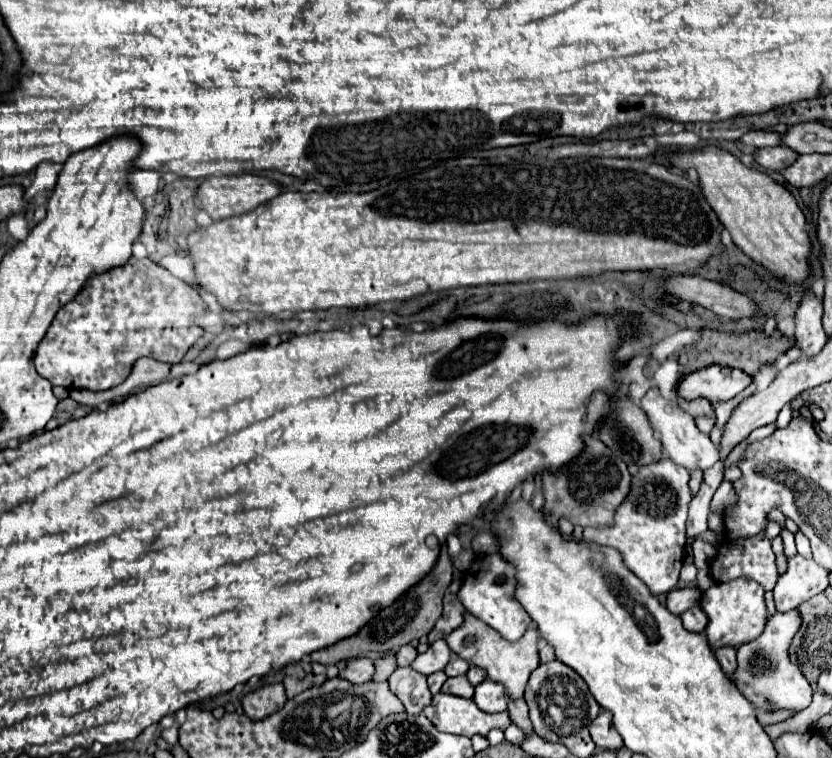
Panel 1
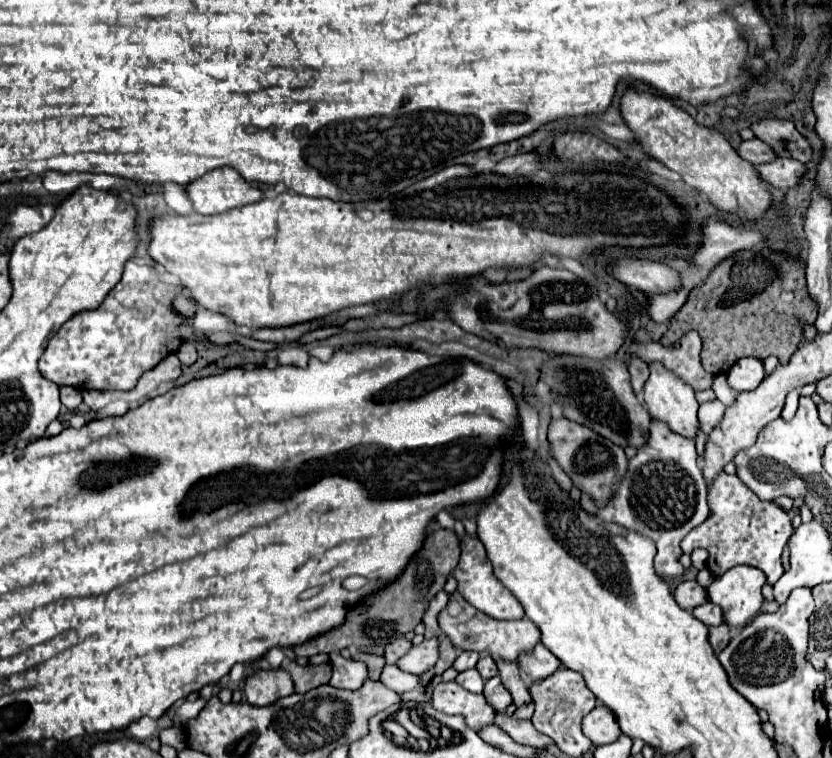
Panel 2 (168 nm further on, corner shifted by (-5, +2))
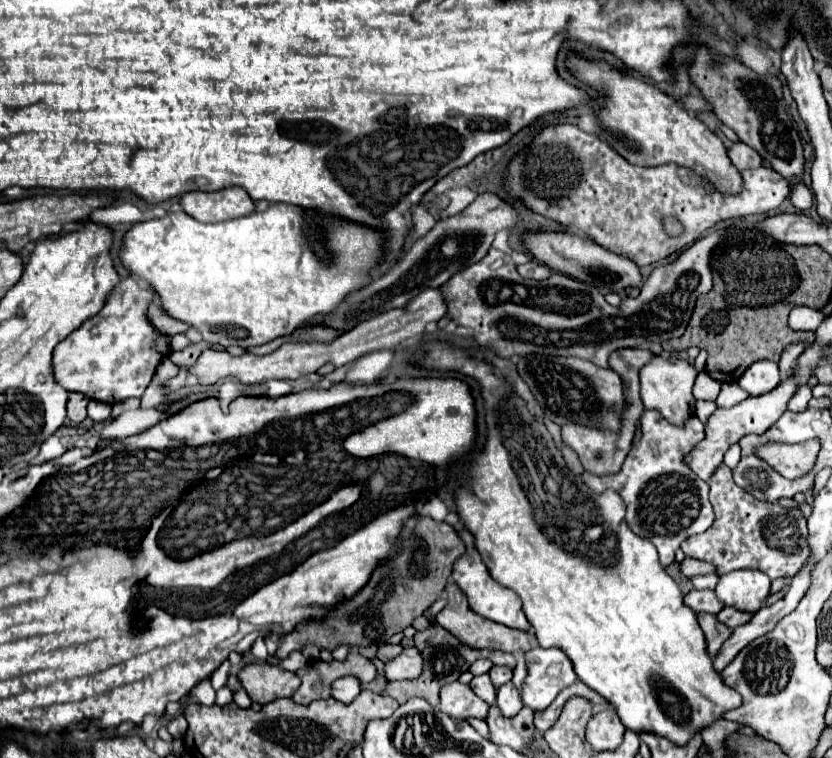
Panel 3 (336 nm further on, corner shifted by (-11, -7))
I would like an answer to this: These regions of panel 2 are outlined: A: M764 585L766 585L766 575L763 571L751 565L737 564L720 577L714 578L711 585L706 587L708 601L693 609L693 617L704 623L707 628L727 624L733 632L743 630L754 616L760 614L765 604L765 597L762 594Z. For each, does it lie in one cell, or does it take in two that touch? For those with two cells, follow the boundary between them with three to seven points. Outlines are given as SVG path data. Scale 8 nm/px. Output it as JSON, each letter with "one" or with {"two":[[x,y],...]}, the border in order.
{"A":{"two":[[708,601],[710,600],[721,610],[724,623]]}}

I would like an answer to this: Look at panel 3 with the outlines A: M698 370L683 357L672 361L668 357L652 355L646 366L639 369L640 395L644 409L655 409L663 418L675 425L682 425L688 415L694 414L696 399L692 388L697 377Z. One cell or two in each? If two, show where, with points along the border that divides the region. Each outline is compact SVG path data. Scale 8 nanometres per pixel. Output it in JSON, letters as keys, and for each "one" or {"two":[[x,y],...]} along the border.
{"A":"one"}

